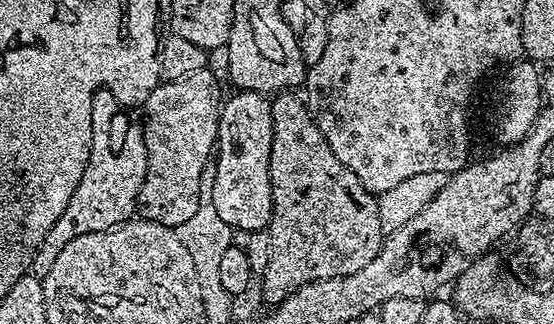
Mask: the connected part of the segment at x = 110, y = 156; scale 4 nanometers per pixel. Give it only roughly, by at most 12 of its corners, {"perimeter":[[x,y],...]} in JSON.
{"perimeter":[[112,90],[91,98],[81,184],[31,270],[69,240],[136,213],[145,184],[142,117]]}

